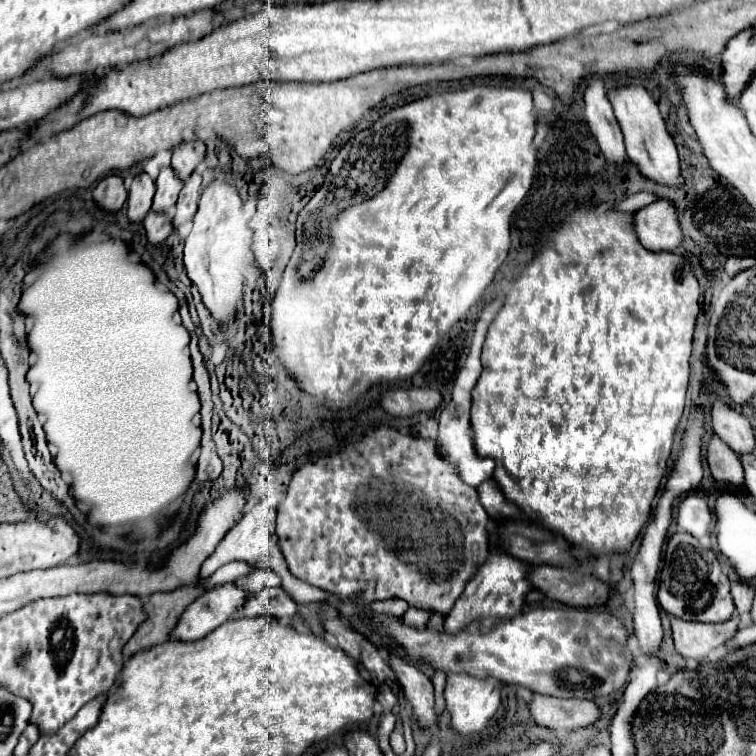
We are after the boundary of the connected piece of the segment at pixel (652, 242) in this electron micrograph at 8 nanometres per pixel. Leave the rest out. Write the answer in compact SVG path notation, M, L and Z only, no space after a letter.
M657 200L635 212L635 234L651 252L675 252L683 240L677 212L667 200Z

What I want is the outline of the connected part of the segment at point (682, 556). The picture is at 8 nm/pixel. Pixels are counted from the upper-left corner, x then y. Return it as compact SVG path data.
M675 532L665 550L665 562L663 570L659 574L659 604L665 612L683 618L683 620L697 620L697 622L725 622L735 612L735 604L731 598L731 582L727 574L723 572L717 556L707 550L699 554L699 560L695 556L695 544L691 546L691 540L687 544L687 534Z

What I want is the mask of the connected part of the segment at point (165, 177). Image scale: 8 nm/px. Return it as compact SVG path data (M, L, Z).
M161 168L159 178L157 178L155 184L157 184L157 192L155 192L151 210L155 210L155 212L171 212L171 208L175 206L175 202L179 198L183 182L177 180L177 174L175 174L173 168Z

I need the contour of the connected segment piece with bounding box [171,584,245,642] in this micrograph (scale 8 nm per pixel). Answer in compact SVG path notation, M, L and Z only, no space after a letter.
M223 584L209 590L187 606L177 626L171 630L171 638L179 642L201 640L223 622L240 618L239 606L243 602L245 592L233 584Z

